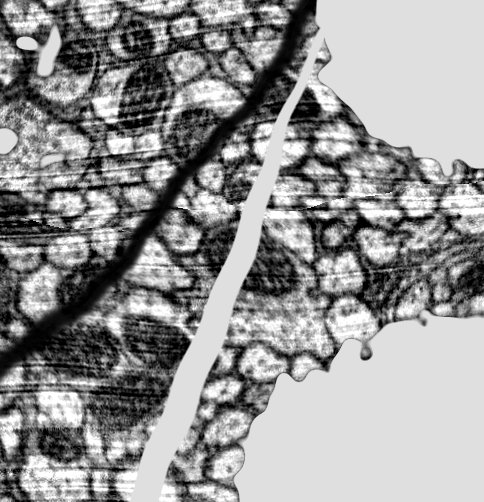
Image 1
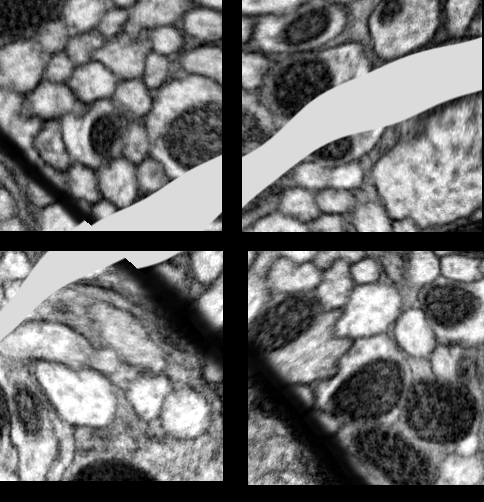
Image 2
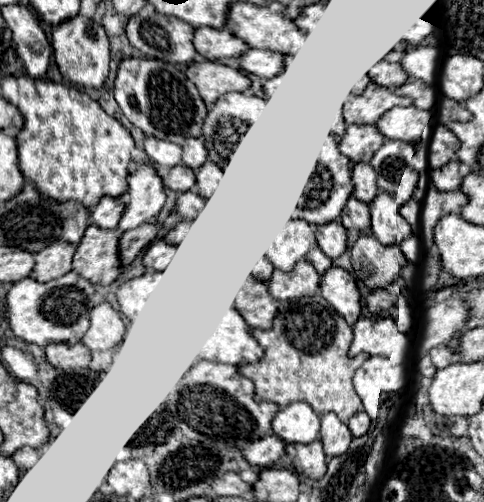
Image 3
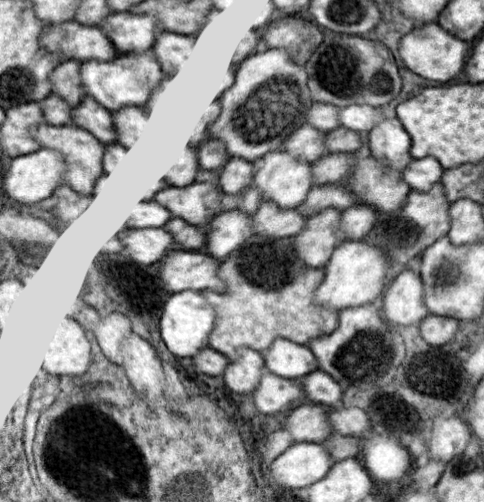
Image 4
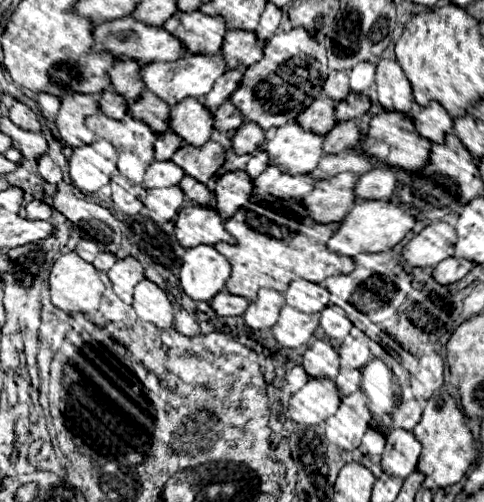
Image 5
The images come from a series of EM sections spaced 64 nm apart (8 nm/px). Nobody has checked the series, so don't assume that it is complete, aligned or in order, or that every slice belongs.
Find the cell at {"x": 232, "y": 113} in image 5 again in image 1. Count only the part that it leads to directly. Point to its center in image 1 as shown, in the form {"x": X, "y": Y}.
{"x": 238, "y": 148}

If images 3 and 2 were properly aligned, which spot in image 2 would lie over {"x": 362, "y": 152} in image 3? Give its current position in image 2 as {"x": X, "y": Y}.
{"x": 129, "y": 110}

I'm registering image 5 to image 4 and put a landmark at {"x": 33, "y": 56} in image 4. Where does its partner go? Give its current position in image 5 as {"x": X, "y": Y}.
{"x": 88, "y": 50}

